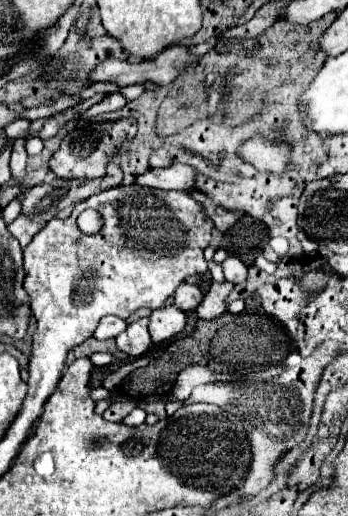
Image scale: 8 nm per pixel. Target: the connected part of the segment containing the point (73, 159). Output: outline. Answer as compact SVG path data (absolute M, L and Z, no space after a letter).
M116 119L116 121L100 121L100 123L94 123L94 121L86 121L86 123L80 123L76 129L68 131L60 143L60 149L54 151L52 159L50 159L50 169L62 177L62 179L98 179L98 177L104 177L106 175L106 165L108 165L108 159L114 157L116 153L120 153L120 149L130 143L136 135L136 119Z

